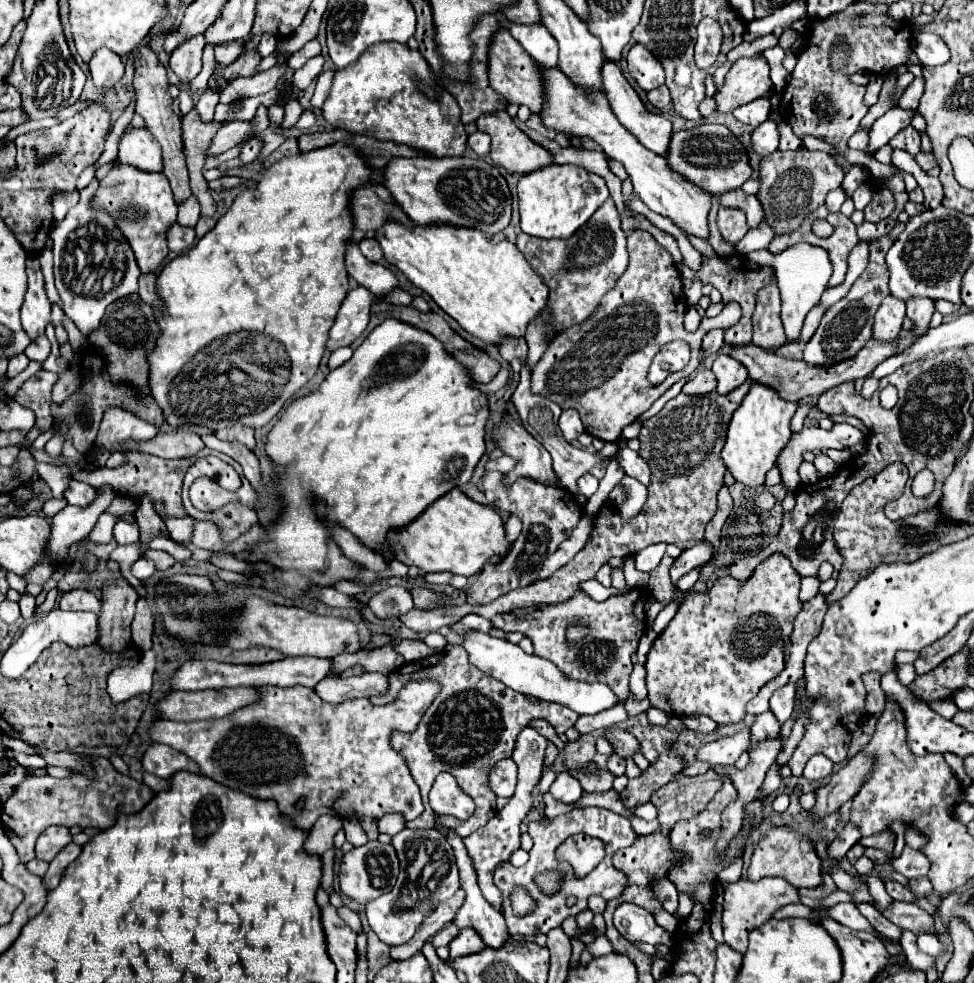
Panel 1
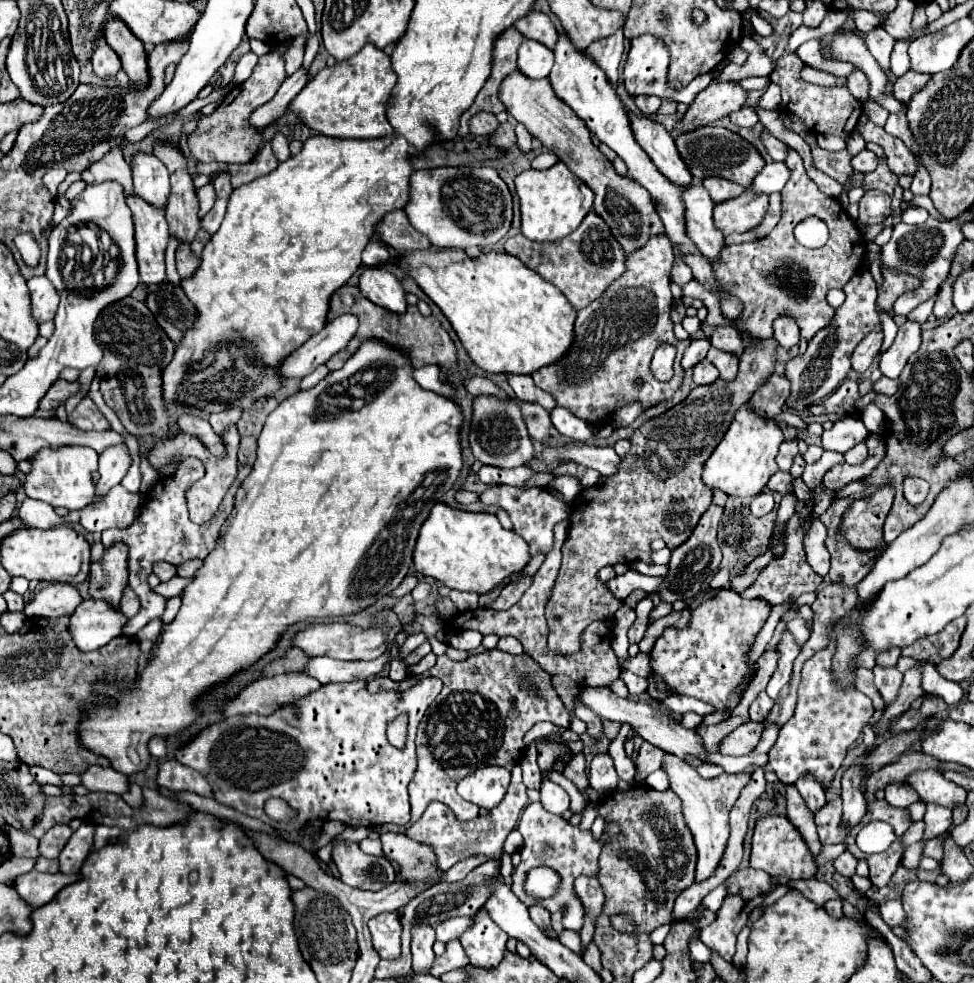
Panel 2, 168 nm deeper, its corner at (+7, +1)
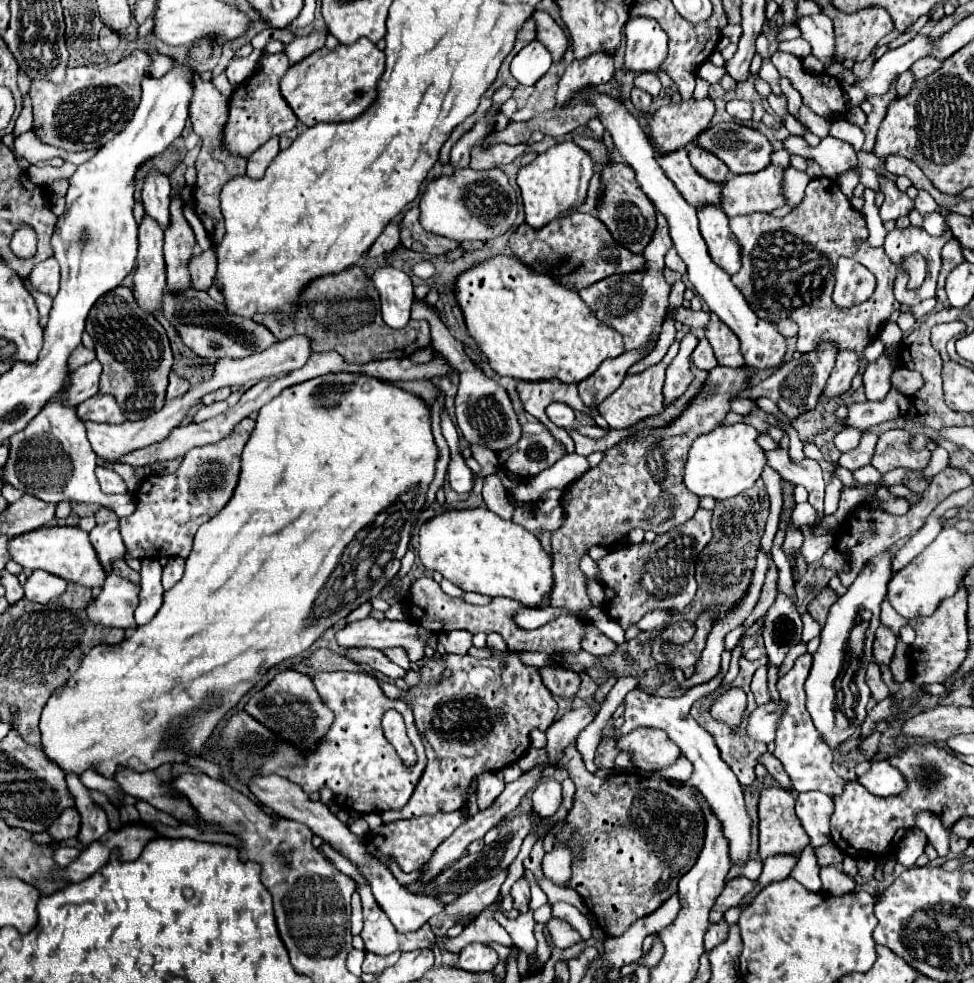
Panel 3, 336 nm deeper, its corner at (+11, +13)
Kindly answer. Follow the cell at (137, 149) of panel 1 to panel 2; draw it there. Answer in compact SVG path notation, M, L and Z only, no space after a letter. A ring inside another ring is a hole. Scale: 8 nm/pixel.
M137 155L133 161L135 193L157 209L165 209L169 201L169 173L155 155Z

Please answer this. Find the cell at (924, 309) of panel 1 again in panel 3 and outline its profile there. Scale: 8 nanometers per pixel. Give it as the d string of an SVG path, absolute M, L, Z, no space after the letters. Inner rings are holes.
M891 351L881 355L875 363L869 363L865 373L863 373L863 385L865 385L865 395L869 401L883 401L891 389L891 373L895 369L895 355Z

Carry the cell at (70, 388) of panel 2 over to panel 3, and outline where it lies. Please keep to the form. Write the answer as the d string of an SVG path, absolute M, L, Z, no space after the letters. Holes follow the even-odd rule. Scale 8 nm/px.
M97 359L71 371L69 383L59 395L61 403L67 407L77 407L85 399L93 397L93 393L99 391L99 375L101 375L101 363Z

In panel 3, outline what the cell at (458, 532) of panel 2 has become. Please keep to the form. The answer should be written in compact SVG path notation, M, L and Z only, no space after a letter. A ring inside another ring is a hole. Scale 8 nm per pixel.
M487 507L451 509L427 519L419 529L419 559L427 571L439 571L463 591L509 597L527 607L537 607L553 583L551 557L541 549L539 539Z

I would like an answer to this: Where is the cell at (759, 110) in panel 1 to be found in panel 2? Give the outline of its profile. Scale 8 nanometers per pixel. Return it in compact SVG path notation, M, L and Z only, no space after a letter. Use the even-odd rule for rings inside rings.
M741 107L739 111L733 111L729 115L729 119L731 119L731 123L735 123L739 127L753 127L759 121L757 113L751 107Z

